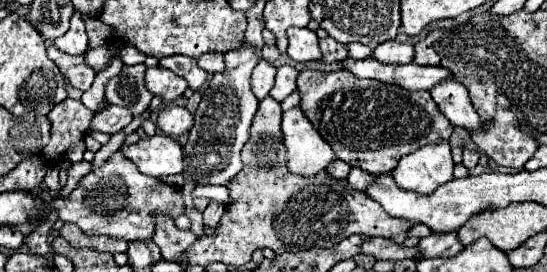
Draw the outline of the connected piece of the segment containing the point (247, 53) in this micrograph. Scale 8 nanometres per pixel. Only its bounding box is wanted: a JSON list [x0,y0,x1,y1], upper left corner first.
[184,44,262,184]

